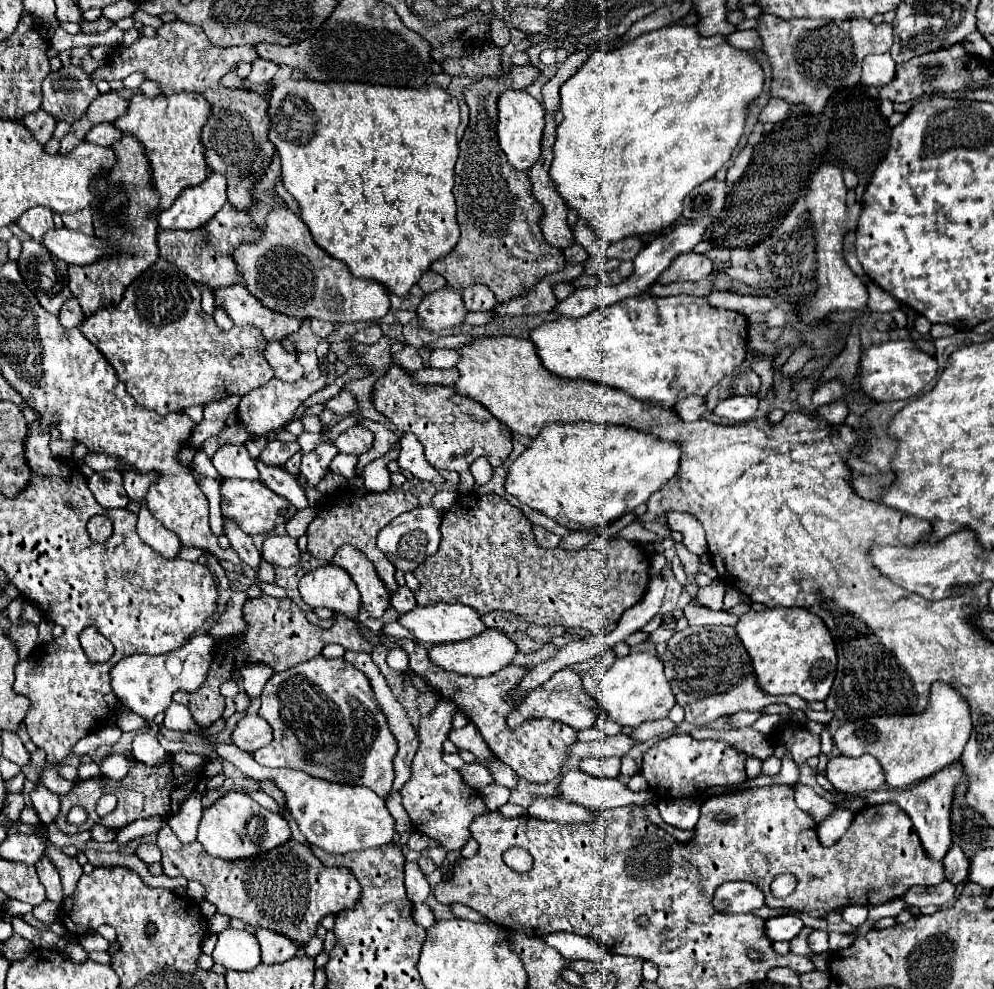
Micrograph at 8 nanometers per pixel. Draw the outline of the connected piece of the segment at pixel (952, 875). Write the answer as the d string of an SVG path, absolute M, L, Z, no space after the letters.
M952 844L952 850L944 858L944 874L946 874L946 880L952 882L954 886L960 884L960 882L966 882L968 868L970 868L970 862L964 856L962 848L958 848L956 844Z

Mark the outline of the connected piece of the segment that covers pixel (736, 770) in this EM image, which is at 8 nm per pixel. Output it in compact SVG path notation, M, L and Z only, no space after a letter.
M672 734L656 742L642 760L642 776L648 780L650 790L662 798L690 798L700 796L714 786L730 786L746 780L746 754L736 750L724 740L694 740L690 734Z

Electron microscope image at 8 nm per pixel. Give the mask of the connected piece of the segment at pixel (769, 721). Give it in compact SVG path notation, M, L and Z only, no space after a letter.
M764 714L764 716L760 716L760 720L756 720L756 724L752 726L754 730L758 730L758 732L762 732L762 734L770 734L776 726L778 726L778 722L780 722L780 716L770 716L770 714Z

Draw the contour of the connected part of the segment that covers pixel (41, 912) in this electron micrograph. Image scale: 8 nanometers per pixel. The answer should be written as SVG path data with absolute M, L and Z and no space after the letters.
M46 900L46 902L42 902L40 906L34 908L34 916L36 916L40 922L46 922L46 924L56 922L56 920L58 920L58 912L60 912L60 906L54 904L54 902L50 902L50 900Z

